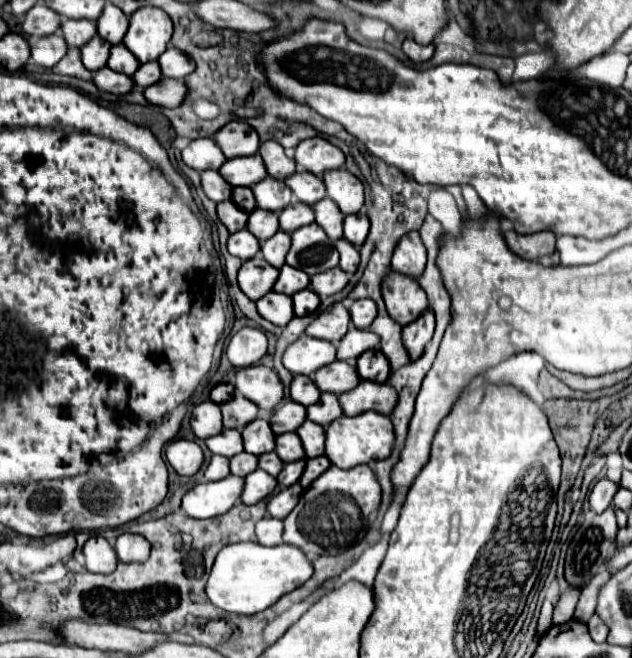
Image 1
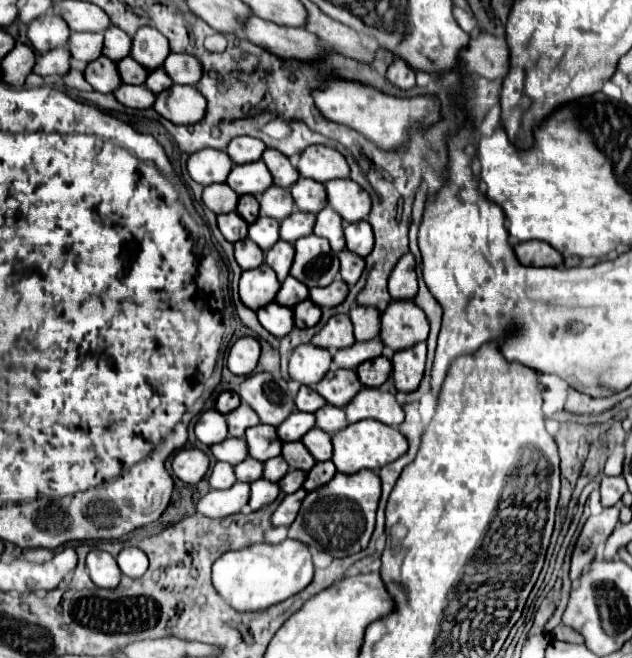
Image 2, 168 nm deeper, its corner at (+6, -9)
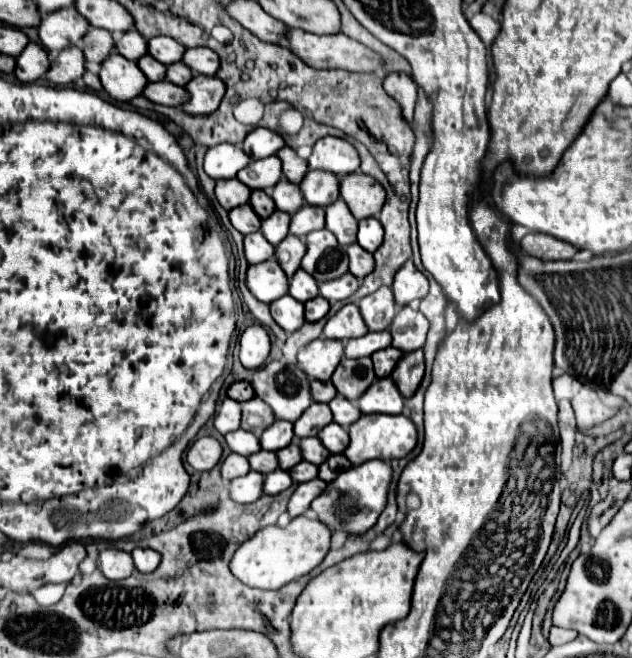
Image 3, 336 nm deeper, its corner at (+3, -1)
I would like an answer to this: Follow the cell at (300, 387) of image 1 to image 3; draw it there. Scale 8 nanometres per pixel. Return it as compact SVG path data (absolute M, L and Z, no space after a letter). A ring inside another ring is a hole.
M313 380L311 382L311 394L313 394L313 400L315 402L331 402L335 396L337 396L337 390L333 386L333 382L319 382L319 380Z

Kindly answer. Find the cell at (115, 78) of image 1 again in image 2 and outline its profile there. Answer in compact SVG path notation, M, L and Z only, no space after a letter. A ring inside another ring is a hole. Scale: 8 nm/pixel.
M122 84L114 90L114 98L128 108L150 108L156 96L150 90L144 90L144 86Z

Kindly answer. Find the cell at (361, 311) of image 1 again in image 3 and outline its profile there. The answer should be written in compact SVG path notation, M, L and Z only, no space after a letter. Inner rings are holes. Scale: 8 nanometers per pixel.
M383 286L377 292L365 296L359 304L359 310L371 332L387 330L397 314L397 306L393 302L393 290L389 286Z

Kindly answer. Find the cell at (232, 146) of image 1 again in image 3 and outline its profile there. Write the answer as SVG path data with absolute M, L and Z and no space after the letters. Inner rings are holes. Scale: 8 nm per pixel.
M255 128L253 132L247 134L247 138L243 142L245 154L249 154L253 160L273 156L283 146L285 146L285 140L281 138L281 134L275 130L269 130L269 128Z

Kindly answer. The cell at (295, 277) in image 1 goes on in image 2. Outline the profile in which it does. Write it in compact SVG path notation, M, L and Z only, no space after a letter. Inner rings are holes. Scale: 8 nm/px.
M288 276L282 282L282 286L280 286L278 294L276 294L276 302L280 306L288 306L288 308L296 306L296 302L302 302L306 298L308 298L308 288L302 282L298 282L296 278L292 278L292 276Z

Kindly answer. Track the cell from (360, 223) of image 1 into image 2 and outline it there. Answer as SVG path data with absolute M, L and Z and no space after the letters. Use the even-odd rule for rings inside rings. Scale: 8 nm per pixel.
M366 220L360 222L352 222L344 228L344 238L346 238L346 248L358 256L368 256L372 252L374 246L374 236L372 236L372 228Z

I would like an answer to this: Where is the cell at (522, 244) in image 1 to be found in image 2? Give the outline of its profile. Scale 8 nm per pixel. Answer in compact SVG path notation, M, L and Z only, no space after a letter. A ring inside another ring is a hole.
M528 240L514 244L514 254L524 266L560 266L562 254L542 240Z

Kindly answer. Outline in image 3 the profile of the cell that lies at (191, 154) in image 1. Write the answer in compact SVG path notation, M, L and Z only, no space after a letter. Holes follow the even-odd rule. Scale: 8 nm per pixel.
M219 144L209 148L205 156L205 172L219 180L219 178L235 178L239 170L243 170L251 162L251 156L243 152L243 148L235 144Z

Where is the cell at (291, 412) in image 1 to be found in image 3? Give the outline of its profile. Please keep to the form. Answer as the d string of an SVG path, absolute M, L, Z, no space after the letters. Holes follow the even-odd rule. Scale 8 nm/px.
M311 404L311 408L295 422L295 436L307 438L317 436L329 422L333 420L333 414L327 404Z

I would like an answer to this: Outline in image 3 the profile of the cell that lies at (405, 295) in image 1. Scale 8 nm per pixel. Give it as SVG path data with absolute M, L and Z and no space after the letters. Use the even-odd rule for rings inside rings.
M405 306L397 312L389 330L393 334L393 348L411 352L411 350L419 350L423 346L423 342L427 338L429 322L417 308Z

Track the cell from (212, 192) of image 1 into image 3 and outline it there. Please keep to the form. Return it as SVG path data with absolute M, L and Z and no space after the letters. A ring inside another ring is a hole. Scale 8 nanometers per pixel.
M237 178L217 180L215 196L217 196L219 204L221 204L225 210L233 210L233 208L243 206L243 204L249 202L251 188L249 188L249 186L243 186L243 182L239 182Z

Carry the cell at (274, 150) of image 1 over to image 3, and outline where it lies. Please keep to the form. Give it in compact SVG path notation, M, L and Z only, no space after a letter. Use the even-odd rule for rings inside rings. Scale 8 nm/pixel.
M289 146L281 148L281 150L277 152L277 156L279 156L281 162L283 162L283 174L285 174L291 182L299 184L299 182L303 180L303 176L307 174L307 170L309 170L307 160L299 158L297 152L295 152L293 148L289 148Z

